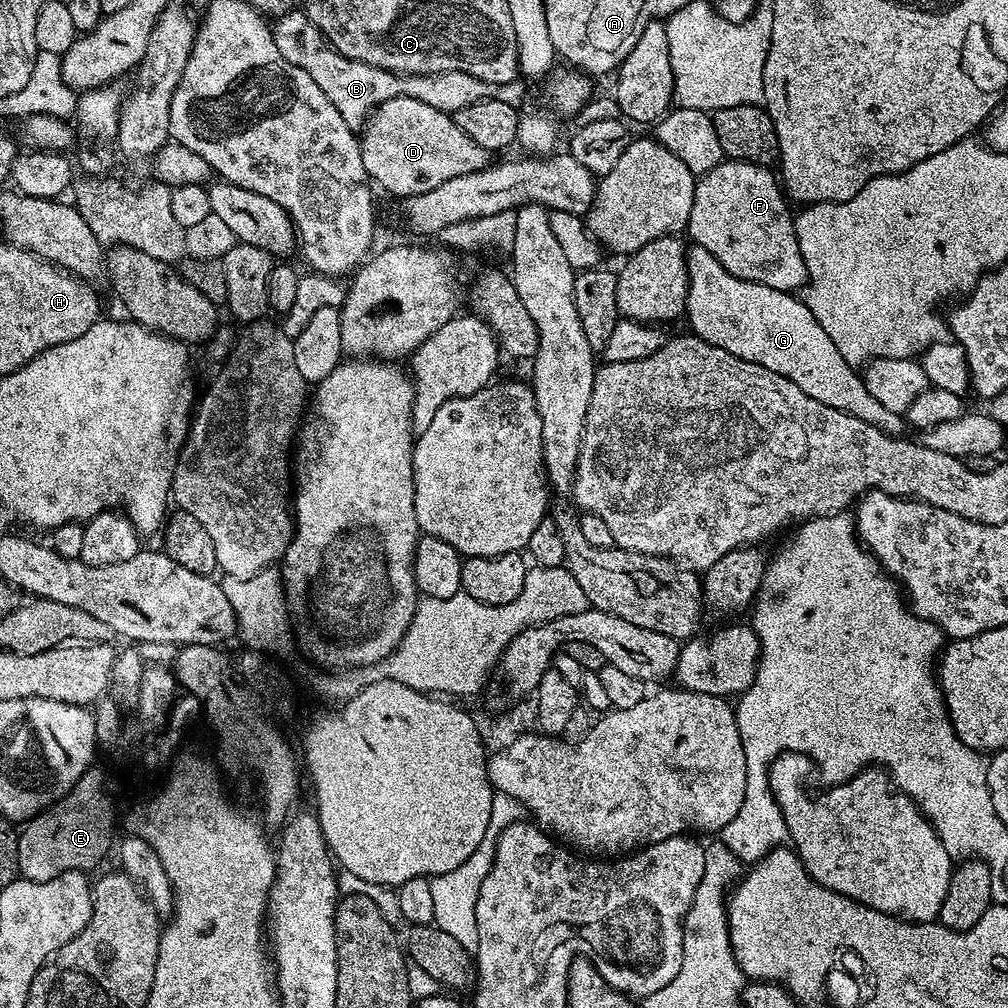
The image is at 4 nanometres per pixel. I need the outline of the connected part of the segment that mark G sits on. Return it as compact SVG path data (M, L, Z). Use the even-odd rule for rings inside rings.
M689 247L687 254L686 321L692 327L689 328L691 335L710 346L726 350L726 354L734 354L734 358L766 366L766 370L774 370L774 374L790 378L802 394L810 394L810 398L814 398L814 402L822 402L822 406L834 406L834 410L862 418L891 436L903 433L905 417L894 410L886 410L886 406L866 390L863 375L848 364L842 354L838 354L838 346L830 342L830 334L822 330L818 318L814 318L801 297L799 300L799 295L734 278L726 266L722 266L722 262L718 262L718 258L705 248Z

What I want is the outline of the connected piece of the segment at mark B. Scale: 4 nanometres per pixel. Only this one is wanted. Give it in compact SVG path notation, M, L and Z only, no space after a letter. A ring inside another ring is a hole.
M293 10L279 17L271 25L271 30L274 46L278 46L278 54L282 54L282 58L290 62L290 66L306 70L306 74L310 74L310 78L318 82L322 94L330 98L334 110L342 114L346 126L353 130L363 129L379 104L399 96L418 98L418 102L426 102L426 106L434 106L449 114L489 97L515 106L522 105L524 100L524 88L520 85L519 79L508 84L491 85L474 78L472 74L461 72L443 72L437 76L402 76L398 72L387 72L378 66L346 58L340 52L335 52L324 35L316 29L314 22L310 22L307 13L302 10Z

